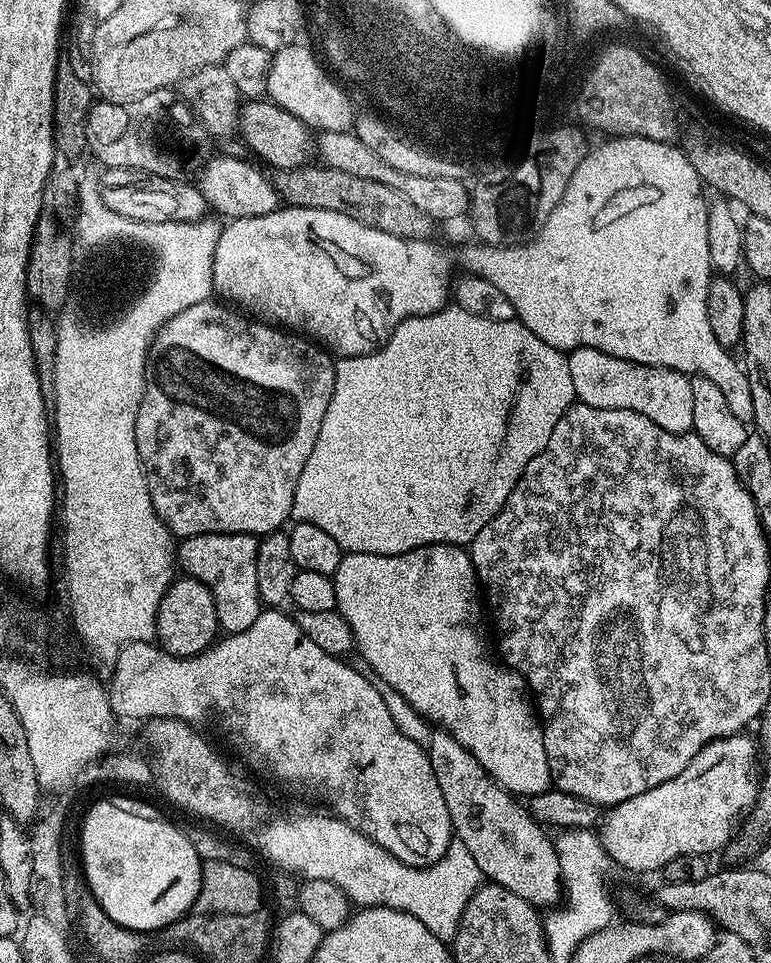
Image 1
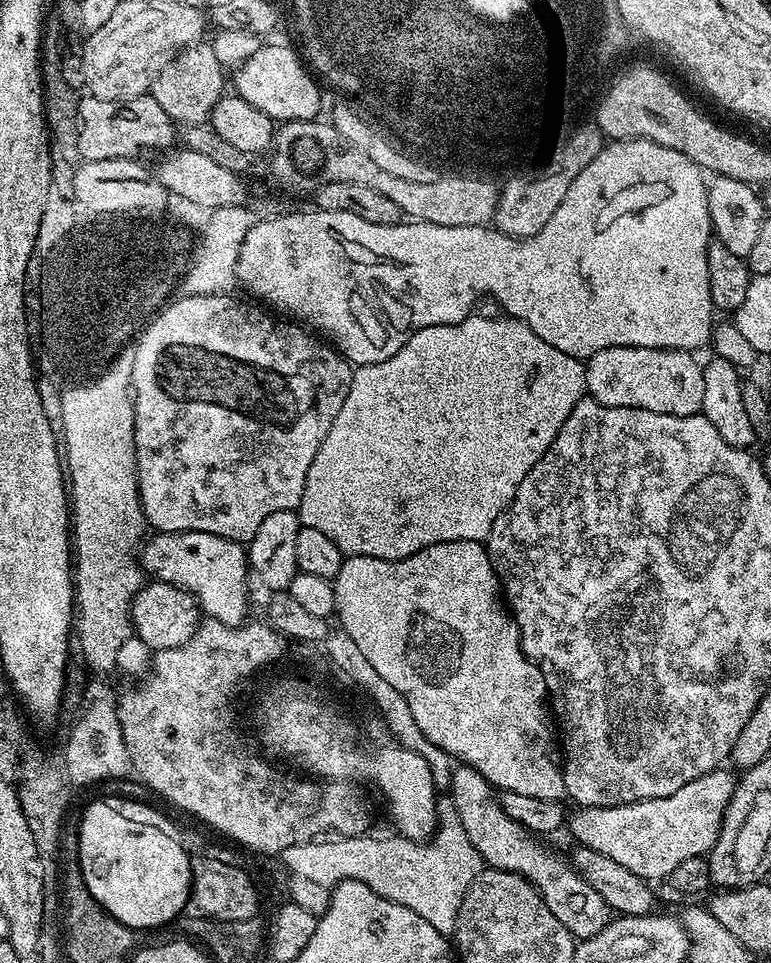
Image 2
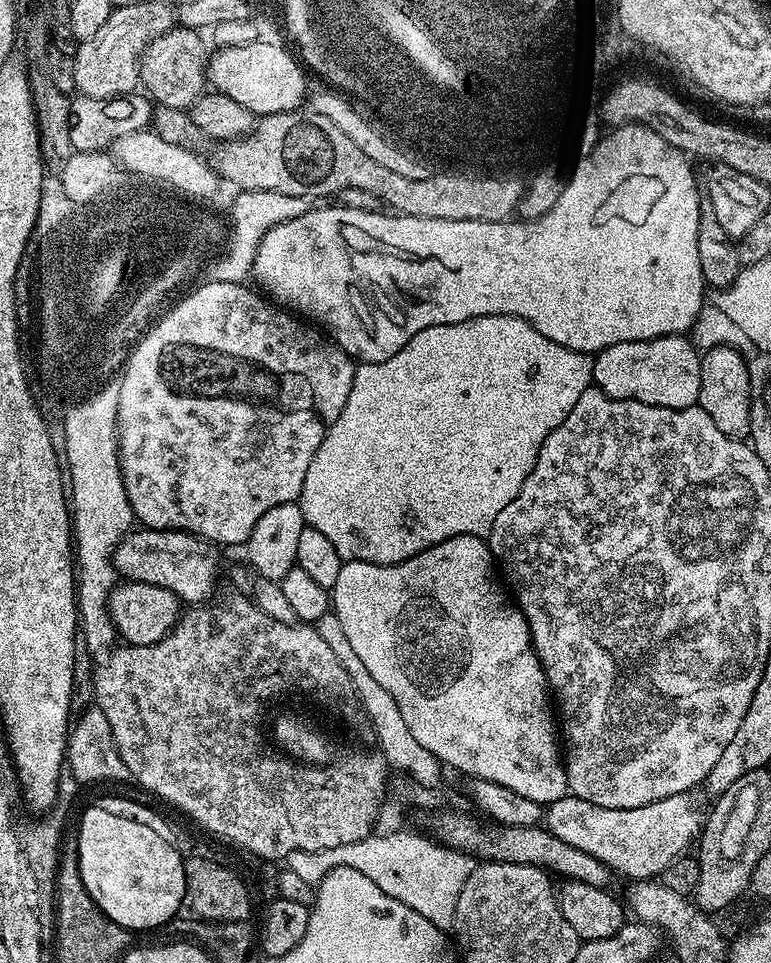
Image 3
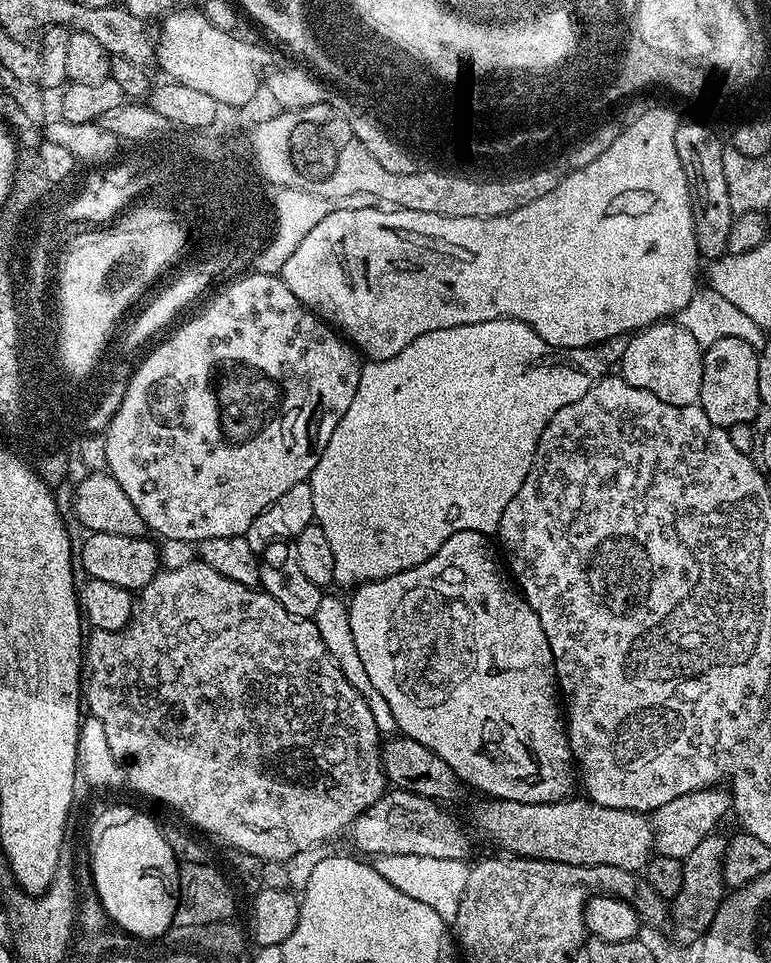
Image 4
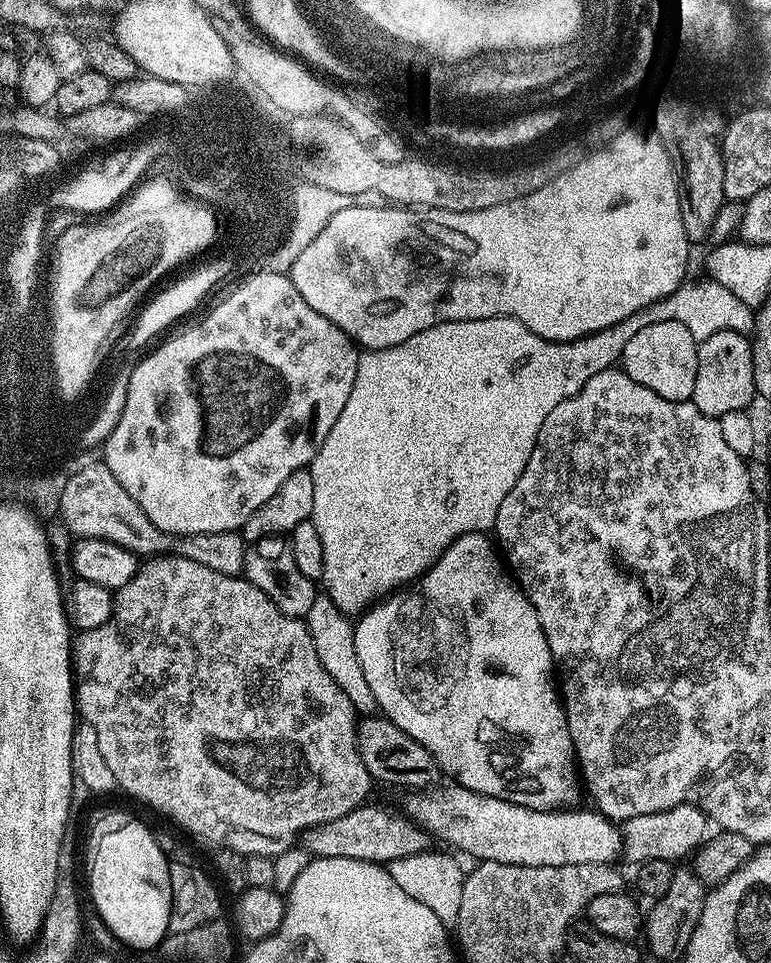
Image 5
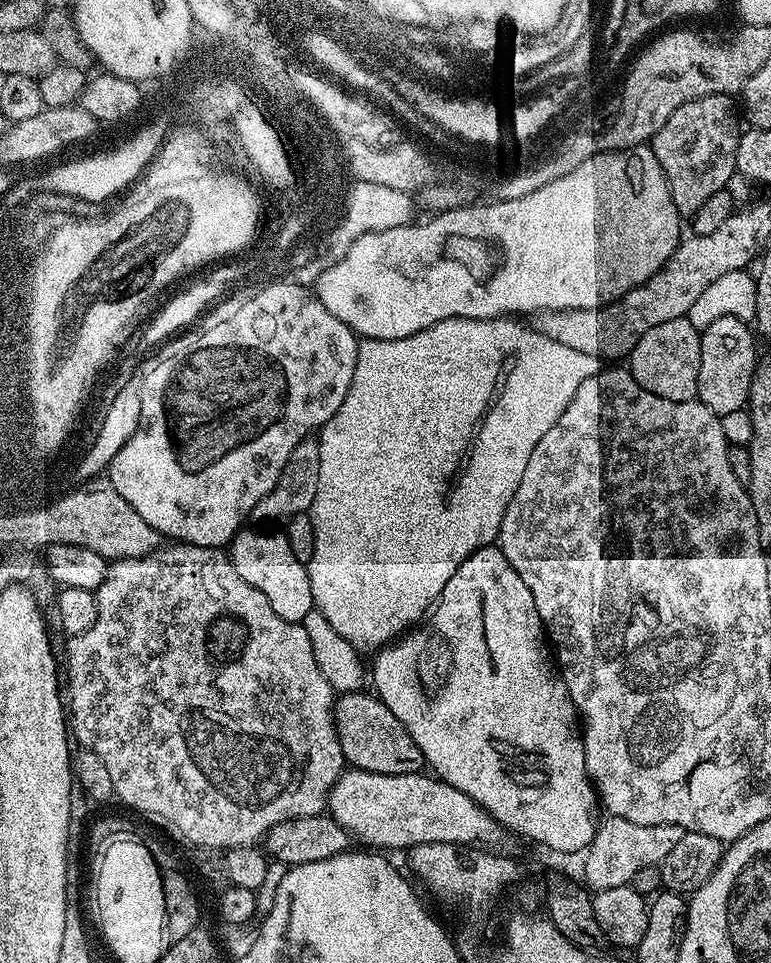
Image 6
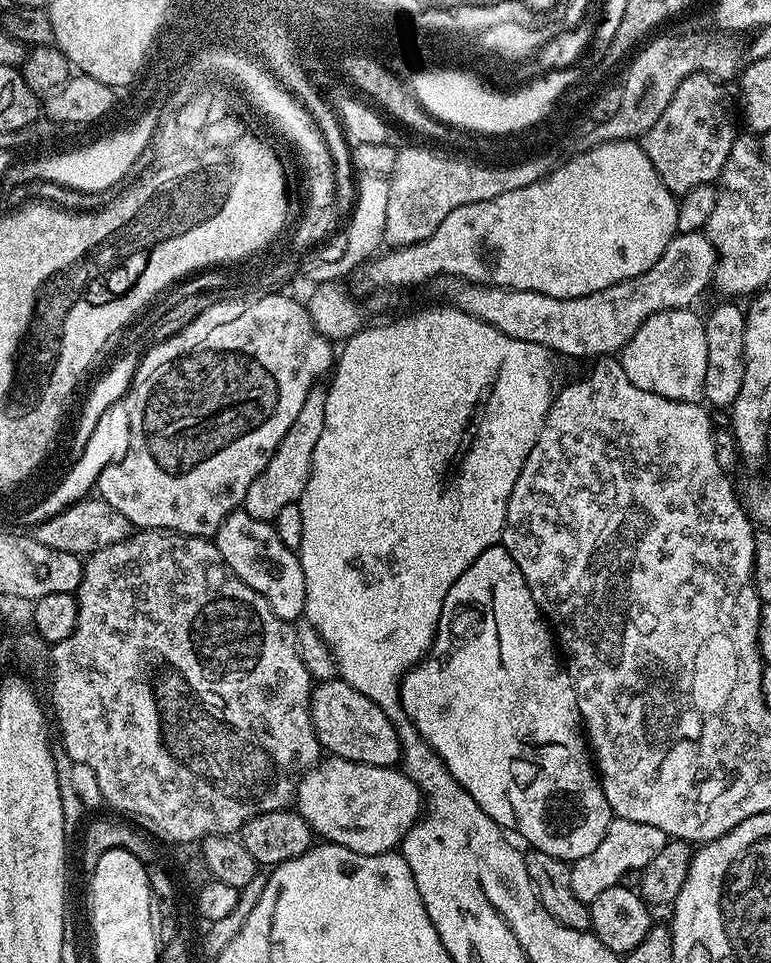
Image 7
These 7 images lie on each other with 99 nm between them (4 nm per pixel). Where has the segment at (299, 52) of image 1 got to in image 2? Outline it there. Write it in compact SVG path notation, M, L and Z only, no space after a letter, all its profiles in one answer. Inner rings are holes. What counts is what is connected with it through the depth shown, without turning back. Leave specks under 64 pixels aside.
M265 43L239 69L235 71L235 95L241 96L252 106L258 106L274 122L286 120L311 120L315 112L319 92L313 88L312 81L308 80L301 67L305 63L292 48L284 44Z

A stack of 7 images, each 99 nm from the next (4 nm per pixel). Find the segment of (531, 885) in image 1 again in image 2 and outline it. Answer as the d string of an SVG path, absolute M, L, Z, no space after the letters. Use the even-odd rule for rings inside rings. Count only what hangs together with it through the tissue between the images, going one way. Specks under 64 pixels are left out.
M457 763L455 767L451 769L446 791L452 795L452 808L460 819L459 831L474 846L474 850L478 850L481 861L487 867L512 872L520 879L529 881L539 892L550 914L554 914L554 918L558 918L558 922L562 922L562 926L566 926L566 930L577 941L602 931L614 916L612 908L602 902L602 894L591 888L565 857L563 860L555 856L540 841L543 839L539 835L529 832L514 818L510 818L510 814L506 814L500 804L497 789L486 778L482 778L478 770L462 763Z

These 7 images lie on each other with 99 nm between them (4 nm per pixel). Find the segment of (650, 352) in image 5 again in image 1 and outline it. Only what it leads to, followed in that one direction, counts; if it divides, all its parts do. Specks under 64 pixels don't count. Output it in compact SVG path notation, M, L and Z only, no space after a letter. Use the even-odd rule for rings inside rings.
M574 348L567 353L570 366L570 379L574 381L576 400L586 406L594 406L602 410L634 410L634 414L642 414L642 418L650 418L667 432L691 432L694 422L694 394L690 390L692 377L678 370L646 366L638 362L630 362L622 358L614 358L605 352L593 348Z

